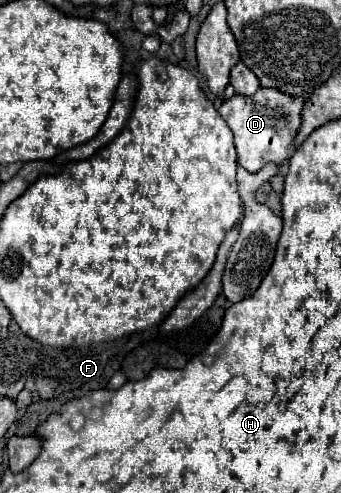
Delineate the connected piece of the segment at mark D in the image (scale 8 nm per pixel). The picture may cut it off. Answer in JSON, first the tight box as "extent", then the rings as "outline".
{"extent":[218,87,304,173],"outline":[[[260,87],[254,97],[234,95],[234,97],[222,101],[218,111],[234,133],[238,163],[246,171],[256,173],[266,163],[282,165],[288,159],[288,149],[290,149],[294,135],[302,121],[302,117],[300,117],[302,105],[304,105],[304,97],[288,97],[288,95],[280,93],[278,89],[264,89],[264,87]]]}

